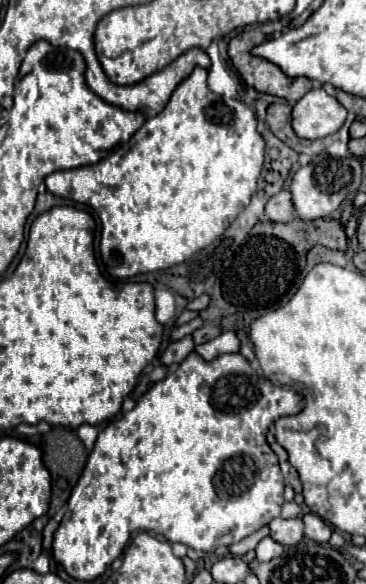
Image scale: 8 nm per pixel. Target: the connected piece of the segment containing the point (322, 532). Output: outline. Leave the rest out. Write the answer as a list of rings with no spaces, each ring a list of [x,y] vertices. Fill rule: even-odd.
[[[306,513],[306,515],[302,517],[302,521],[304,521],[304,525],[306,525],[304,533],[306,533],[306,537],[310,537],[312,541],[324,543],[324,541],[330,539],[332,529],[330,529],[320,517],[316,517],[314,513]]]

